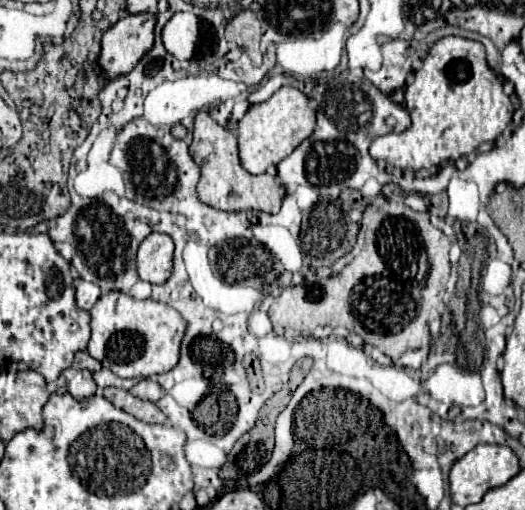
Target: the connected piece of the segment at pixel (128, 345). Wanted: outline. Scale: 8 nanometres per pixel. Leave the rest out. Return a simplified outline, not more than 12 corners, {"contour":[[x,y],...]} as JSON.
{"contour":[[107,292],[87,352],[121,378],[179,362],[183,316]]}

